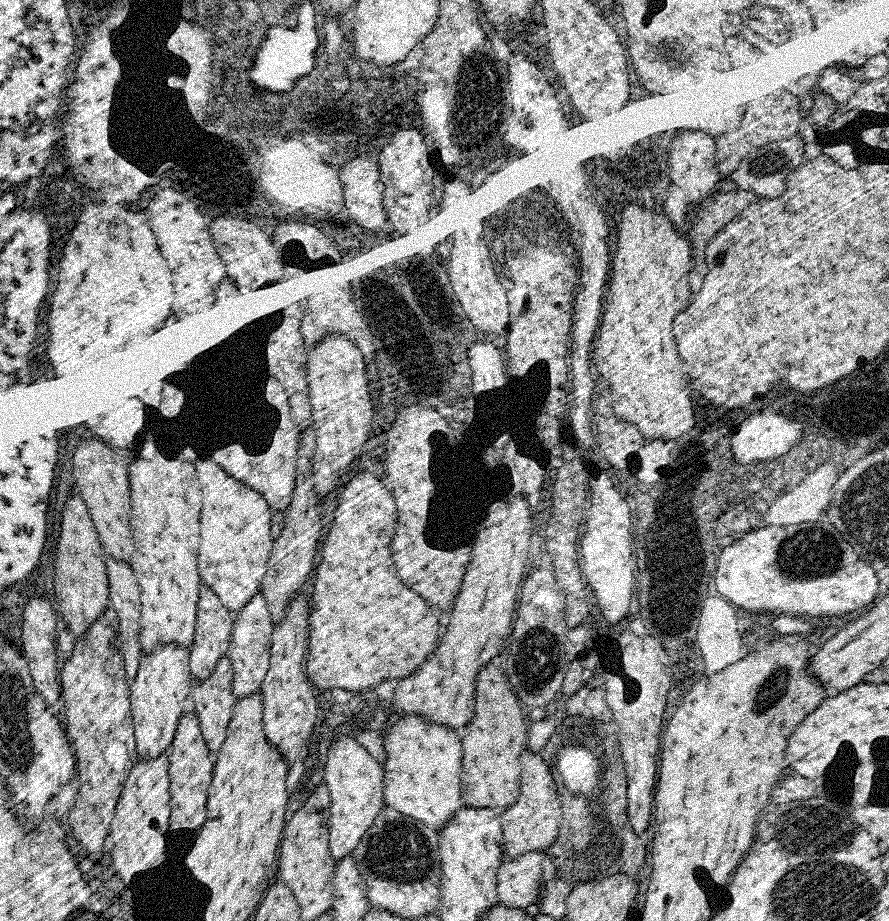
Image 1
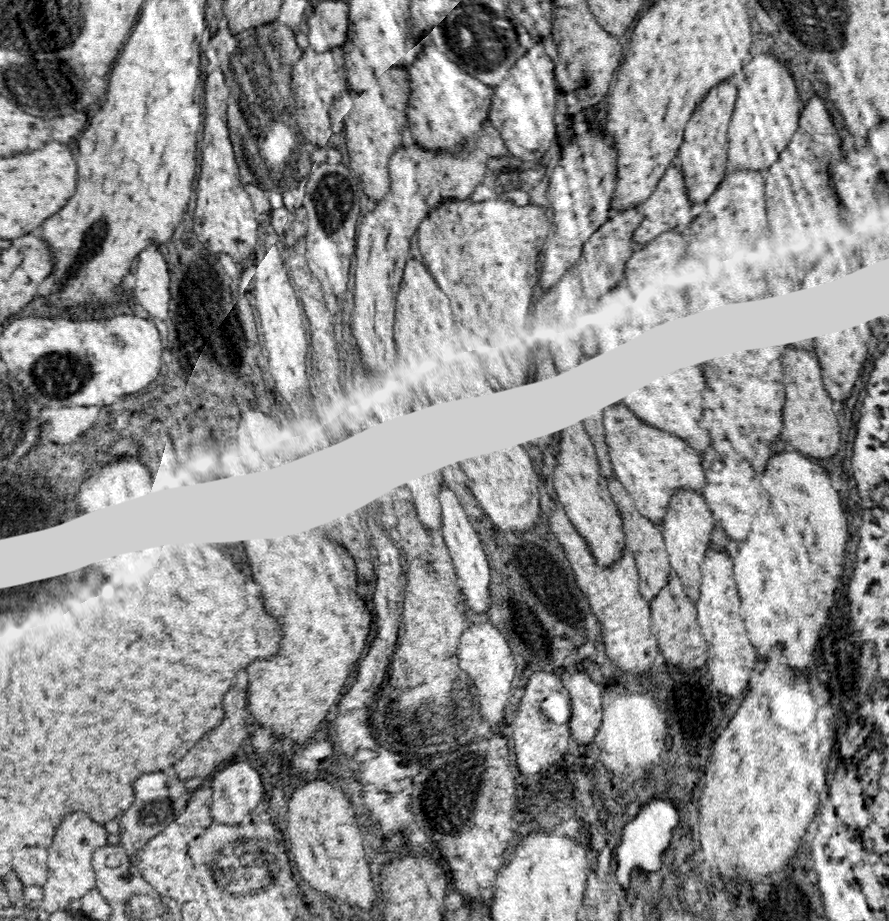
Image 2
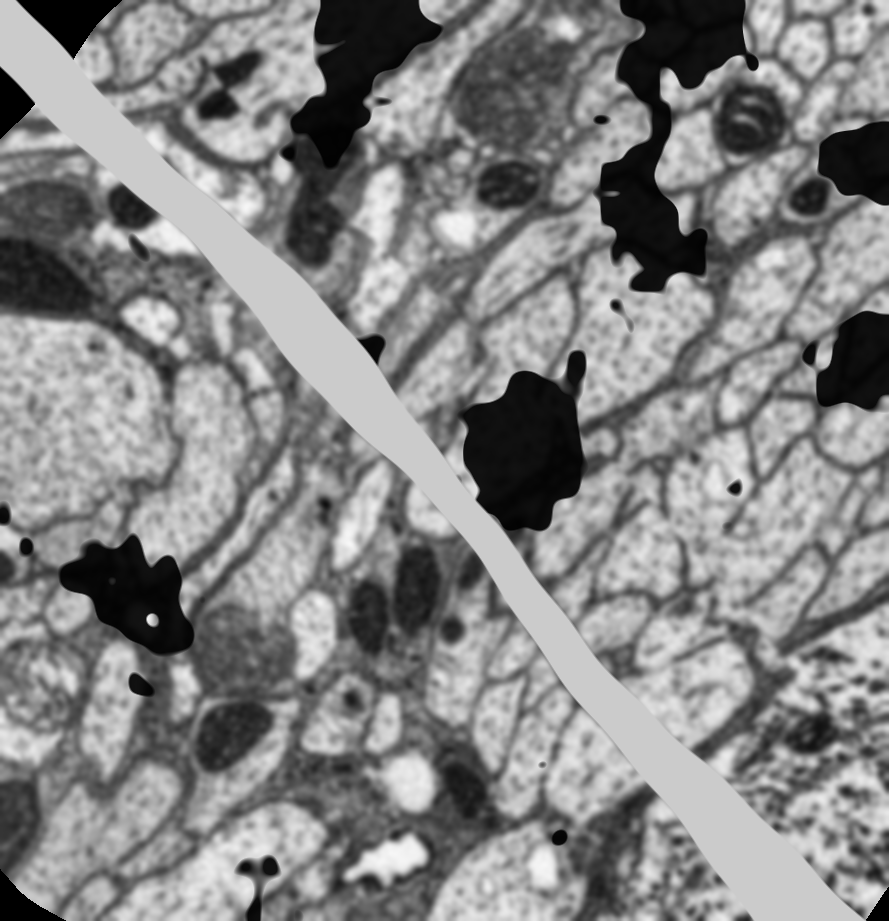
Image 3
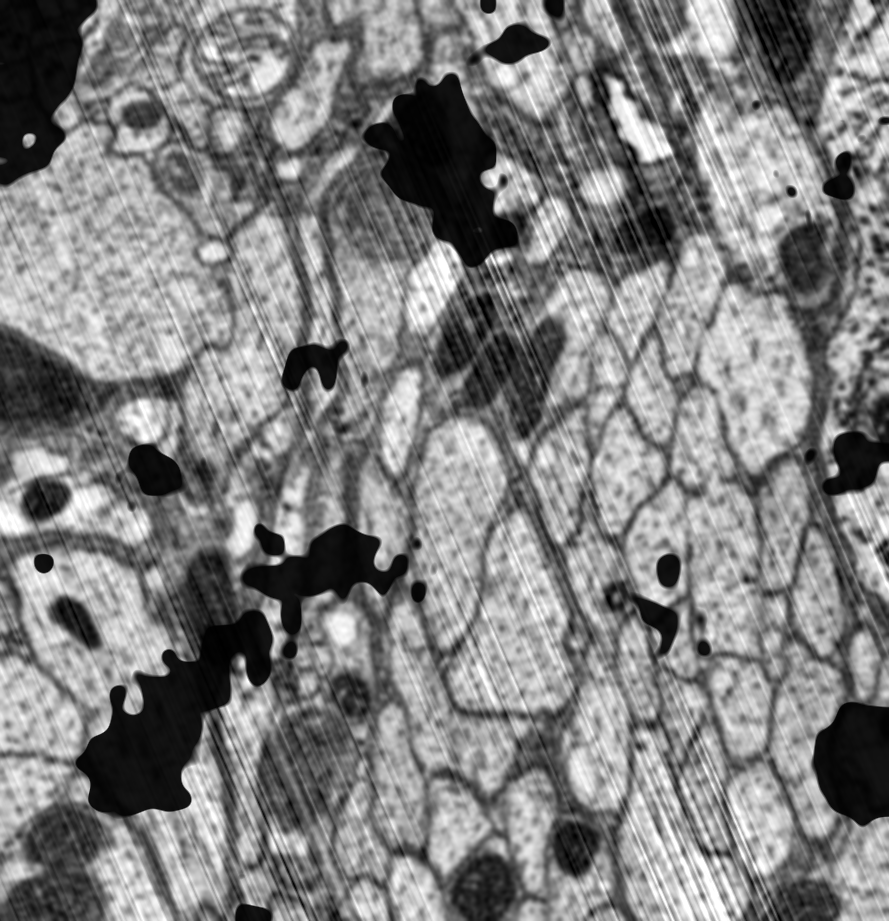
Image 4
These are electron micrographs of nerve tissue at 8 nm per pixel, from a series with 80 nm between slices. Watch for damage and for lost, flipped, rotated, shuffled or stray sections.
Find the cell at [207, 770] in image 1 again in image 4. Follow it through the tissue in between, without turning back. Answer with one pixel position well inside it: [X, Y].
[701, 778]

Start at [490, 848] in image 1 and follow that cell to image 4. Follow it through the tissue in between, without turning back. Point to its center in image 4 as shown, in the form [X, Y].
[414, 891]

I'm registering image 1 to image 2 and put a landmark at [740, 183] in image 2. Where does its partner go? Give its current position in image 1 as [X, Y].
[154, 753]

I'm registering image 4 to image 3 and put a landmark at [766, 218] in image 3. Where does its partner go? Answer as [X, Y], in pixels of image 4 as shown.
[553, 798]

